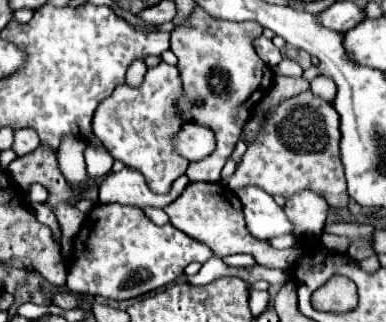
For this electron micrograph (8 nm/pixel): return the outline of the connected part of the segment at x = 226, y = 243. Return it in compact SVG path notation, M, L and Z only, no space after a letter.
M189 183L183 195L175 199L171 207L165 207L165 213L169 215L173 227L183 231L191 239L207 245L217 257L225 257L233 253L247 253L259 265L285 271L293 267L297 257L305 251L303 245L301 245L301 251L277 251L269 241L255 239L245 227L243 209L241 209L239 199L235 197L235 191L231 191L227 185L221 185L221 183Z

